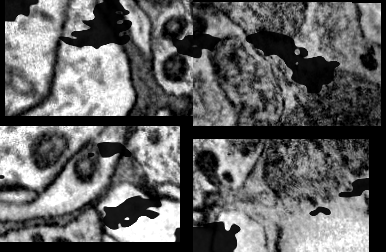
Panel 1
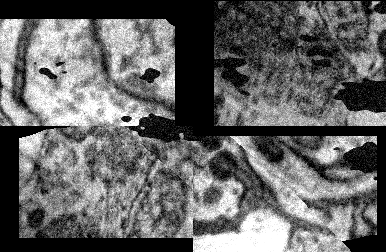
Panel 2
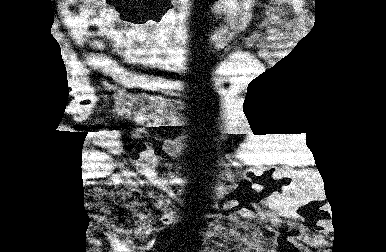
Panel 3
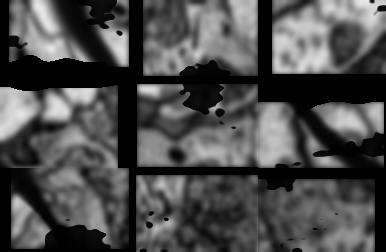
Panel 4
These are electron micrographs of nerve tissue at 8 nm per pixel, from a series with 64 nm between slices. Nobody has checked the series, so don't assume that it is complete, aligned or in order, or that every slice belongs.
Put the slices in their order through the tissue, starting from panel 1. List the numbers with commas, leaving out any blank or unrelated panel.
1, 2, 3, 4

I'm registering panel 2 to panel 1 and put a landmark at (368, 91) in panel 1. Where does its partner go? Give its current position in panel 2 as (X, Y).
(233, 10)

